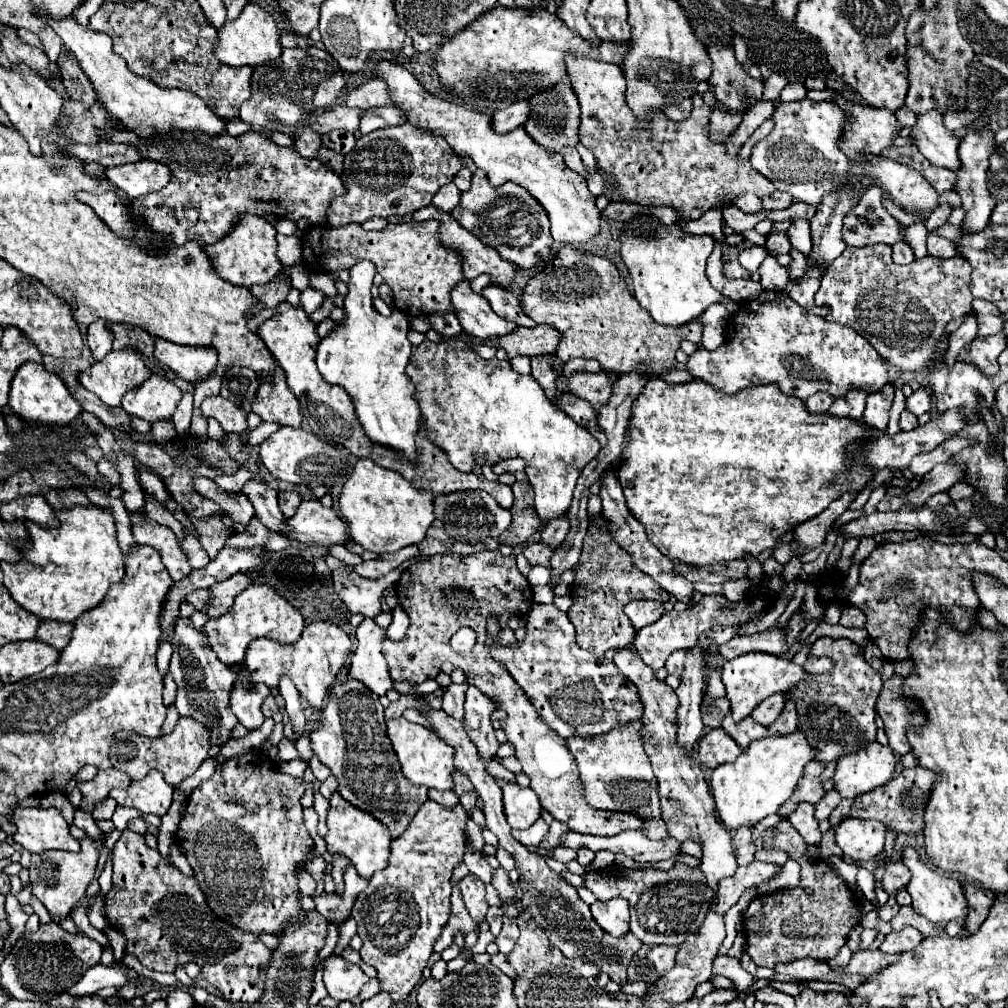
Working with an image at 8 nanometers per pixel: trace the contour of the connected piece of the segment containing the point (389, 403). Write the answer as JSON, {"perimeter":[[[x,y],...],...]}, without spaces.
{"perimeter":[[[361,261],[355,267],[351,267],[351,281],[347,283],[349,293],[345,295],[345,317],[347,319],[341,325],[337,325],[333,329],[333,333],[319,343],[317,367],[319,367],[319,373],[329,383],[339,385],[349,393],[349,397],[355,405],[357,419],[359,419],[359,423],[361,423],[361,427],[363,427],[363,431],[371,443],[401,451],[411,463],[415,463],[417,461],[415,435],[419,433],[421,411],[419,411],[419,403],[413,397],[415,395],[413,383],[405,375],[405,367],[407,367],[409,355],[411,355],[411,343],[407,339],[409,323],[407,323],[407,317],[397,308],[394,308],[391,315],[387,317],[375,313],[370,290],[373,286],[373,275],[375,275],[375,265],[369,261]]]}

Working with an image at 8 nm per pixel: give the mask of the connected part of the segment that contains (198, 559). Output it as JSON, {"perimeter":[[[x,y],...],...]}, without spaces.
{"perimeter":[[[185,527],[185,537],[179,541],[179,547],[187,555],[187,561],[189,561],[191,569],[201,569],[209,563],[209,557],[205,555],[199,539],[189,531],[189,527]]]}

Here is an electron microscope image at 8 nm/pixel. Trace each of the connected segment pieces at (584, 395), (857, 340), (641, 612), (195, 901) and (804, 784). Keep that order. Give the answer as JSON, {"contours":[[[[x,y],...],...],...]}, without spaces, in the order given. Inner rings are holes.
{"contours":[[[[601,371],[601,373],[577,373],[573,377],[561,377],[557,387],[569,389],[577,397],[589,401],[595,411],[599,411],[611,397],[613,383],[619,379],[617,371]]],[[[761,291],[757,297],[741,303],[739,311],[735,311],[729,317],[727,331],[729,331],[727,341],[721,347],[717,347],[715,351],[707,351],[705,347],[699,347],[693,355],[689,355],[685,369],[695,379],[701,379],[729,395],[747,389],[751,385],[777,383],[781,393],[789,397],[797,397],[801,401],[805,401],[807,397],[819,391],[827,391],[833,399],[839,399],[855,387],[867,393],[879,391],[889,381],[885,361],[877,355],[877,351],[867,339],[861,339],[861,335],[855,333],[851,327],[831,323],[811,315],[807,309],[803,309],[783,291]]],[[[631,601],[625,607],[625,615],[629,617],[635,629],[655,623],[657,619],[661,619],[661,613],[665,613],[665,607],[661,601]]],[[[129,829],[121,833],[121,839],[113,847],[113,887],[105,895],[105,911],[109,925],[125,935],[127,953],[135,955],[141,965],[153,971],[173,973],[177,965],[195,961],[201,967],[203,977],[211,985],[215,985],[231,1003],[251,1005],[263,995],[265,967],[269,967],[271,951],[259,941],[259,937],[217,919],[215,913],[209,909],[195,877],[187,877],[179,869],[167,865],[157,849],[149,849],[145,845],[143,835],[137,835]]],[[[801,777],[801,783],[797,783],[797,791],[793,791],[793,795],[779,809],[779,817],[787,817],[789,813],[793,813],[797,803],[801,801],[817,803],[821,797],[823,797],[823,787],[819,777]]]]}

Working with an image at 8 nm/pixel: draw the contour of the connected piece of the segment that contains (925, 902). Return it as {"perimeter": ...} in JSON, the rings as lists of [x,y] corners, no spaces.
{"perimeter":[[[903,845],[903,849],[901,849],[901,861],[911,871],[911,881],[907,885],[907,893],[913,899],[913,909],[921,917],[925,917],[925,919],[929,919],[933,923],[949,923],[953,919],[957,919],[957,921],[965,919],[965,915],[967,915],[967,901],[963,897],[963,889],[961,889],[961,883],[959,883],[957,877],[937,873],[937,871],[929,869],[927,865],[923,865],[921,859],[919,859],[917,849],[911,847],[911,845]]]}

